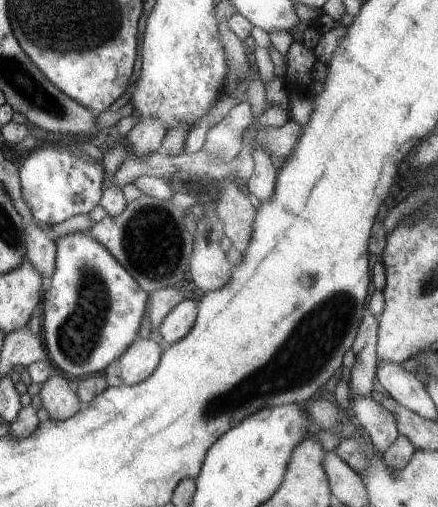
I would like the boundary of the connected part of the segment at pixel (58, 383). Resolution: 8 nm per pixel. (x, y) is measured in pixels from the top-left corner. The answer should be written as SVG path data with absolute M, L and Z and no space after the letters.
M60 375L44 380L38 394L41 397L42 406L49 413L49 419L64 421L77 414L77 411L83 407L78 394L71 390L69 382Z

